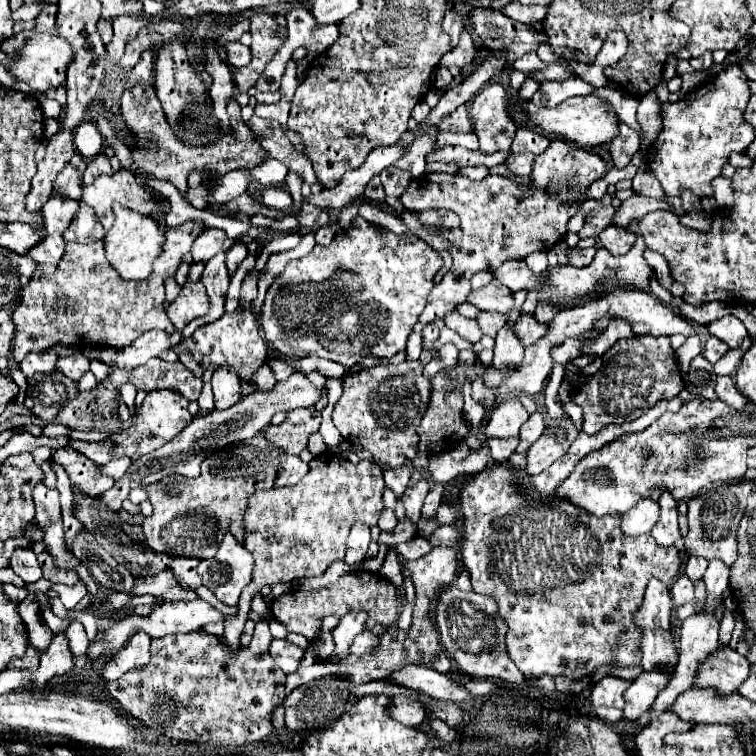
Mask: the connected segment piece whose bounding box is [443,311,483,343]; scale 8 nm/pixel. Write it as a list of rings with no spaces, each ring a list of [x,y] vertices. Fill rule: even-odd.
[[[453,311],[453,313],[445,315],[445,317],[443,317],[443,321],[445,321],[445,325],[447,325],[449,329],[457,331],[463,339],[467,339],[467,341],[471,341],[471,343],[477,343],[477,341],[483,337],[483,333],[479,331],[477,321],[467,319],[467,317],[459,315],[457,311]]]

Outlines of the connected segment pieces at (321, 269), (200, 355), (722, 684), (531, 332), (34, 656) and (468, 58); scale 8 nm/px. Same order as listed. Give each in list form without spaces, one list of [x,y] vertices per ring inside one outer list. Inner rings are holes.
[[[357,217],[353,227],[339,231],[335,235],[335,239],[331,241],[331,245],[315,247],[309,255],[305,255],[301,259],[295,259],[295,261],[289,261],[285,265],[285,269],[273,279],[273,283],[267,289],[265,305],[261,309],[261,329],[263,329],[263,335],[275,347],[275,351],[283,359],[287,359],[287,361],[297,361],[297,359],[303,359],[303,357],[323,357],[323,359],[331,359],[331,361],[337,361],[341,365],[353,367],[359,359],[363,359],[367,355],[377,355],[377,357],[387,357],[389,359],[397,351],[405,349],[407,337],[413,331],[413,325],[417,323],[419,313],[425,307],[425,299],[427,299],[427,295],[429,295],[429,291],[433,287],[433,277],[435,277],[435,273],[441,267],[443,267],[443,259],[423,239],[417,239],[417,237],[411,237],[411,235],[395,235],[395,233],[383,231],[379,225],[367,223],[363,217]]]
[[[249,305],[243,313],[233,311],[231,315],[223,315],[221,319],[199,327],[189,339],[175,345],[173,351],[195,377],[201,377],[209,365],[233,369],[239,373],[239,377],[251,377],[267,359],[267,343],[259,333],[259,323],[249,311]]]
[[[725,645],[719,647],[707,661],[699,665],[695,683],[701,687],[717,687],[719,695],[727,695],[737,691],[739,683],[747,679],[747,671],[749,671],[747,659],[729,645]]]
[[[521,313],[517,325],[515,325],[515,331],[517,331],[517,337],[521,339],[521,343],[527,347],[527,345],[533,345],[537,339],[545,337],[547,335],[547,329],[549,329],[549,323],[539,323],[535,319],[535,315],[529,315],[529,313]]]
[[[27,643],[25,655],[11,659],[11,661],[9,661],[9,667],[37,667],[37,665],[39,665],[39,655],[41,655],[41,653],[39,653],[31,643]]]
[[[465,29],[465,31],[461,33],[461,37],[459,37],[459,43],[457,43],[447,55],[443,55],[441,65],[445,65],[445,67],[457,65],[459,69],[469,71],[469,69],[473,67],[473,63],[475,63],[475,55],[477,55],[477,49],[475,49],[473,37],[471,37],[471,33]]]

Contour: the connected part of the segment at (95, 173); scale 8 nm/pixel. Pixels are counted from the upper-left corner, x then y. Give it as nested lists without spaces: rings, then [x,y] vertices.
[[[99,153],[95,159],[91,159],[91,161],[87,163],[87,171],[85,171],[85,175],[83,175],[83,183],[85,183],[85,185],[91,185],[91,183],[95,181],[95,177],[99,177],[99,175],[109,175],[109,173],[113,173],[113,169],[111,169],[111,165],[109,165],[109,159],[105,157],[105,153]]]

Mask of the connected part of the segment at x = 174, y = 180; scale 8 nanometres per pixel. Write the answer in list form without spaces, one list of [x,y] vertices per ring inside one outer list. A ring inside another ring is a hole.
[[[153,47],[147,49],[147,51],[143,51],[139,63],[129,71],[127,87],[125,87],[123,97],[121,97],[123,119],[125,119],[127,127],[131,129],[131,133],[135,135],[137,147],[140,147],[131,150],[132,157],[135,163],[148,173],[153,174],[158,179],[170,181],[181,194],[185,195],[185,198],[192,206],[198,209],[206,208],[209,204],[209,191],[207,189],[193,189],[187,184],[187,177],[189,177],[189,173],[193,169],[209,171],[211,175],[217,175],[219,177],[219,175],[225,175],[225,173],[229,173],[233,169],[239,169],[239,167],[253,169],[255,165],[259,165],[267,157],[267,153],[263,151],[263,147],[259,147],[259,143],[257,143],[257,139],[255,139],[251,130],[245,127],[245,123],[241,121],[241,107],[237,105],[235,99],[231,99],[227,103],[227,113],[231,117],[231,125],[237,131],[235,135],[224,136],[209,147],[191,147],[179,143],[177,137],[171,131],[171,127],[169,127],[169,123],[167,123],[167,119],[163,115],[161,103],[159,103],[159,99],[155,95],[155,87],[153,87],[155,63],[153,63],[153,59],[155,59],[155,49]],[[247,130],[249,130],[249,134],[240,134],[238,132],[246,132]]]

